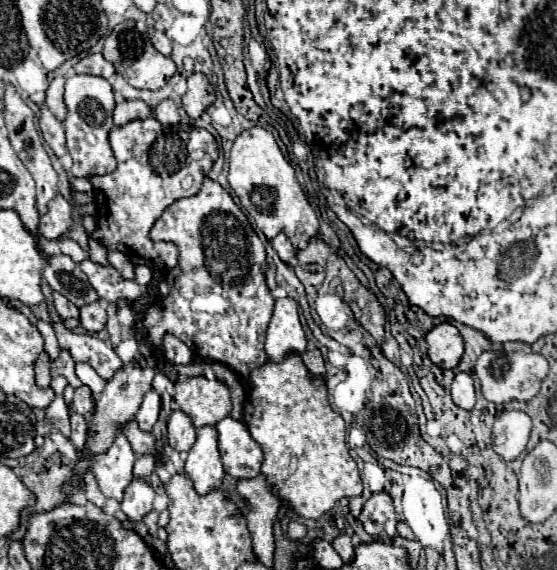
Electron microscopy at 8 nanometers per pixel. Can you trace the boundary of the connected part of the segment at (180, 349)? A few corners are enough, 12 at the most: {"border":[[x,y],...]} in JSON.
{"border":[[173,335],[163,337],[165,357],[175,365],[193,363],[193,351]]}

